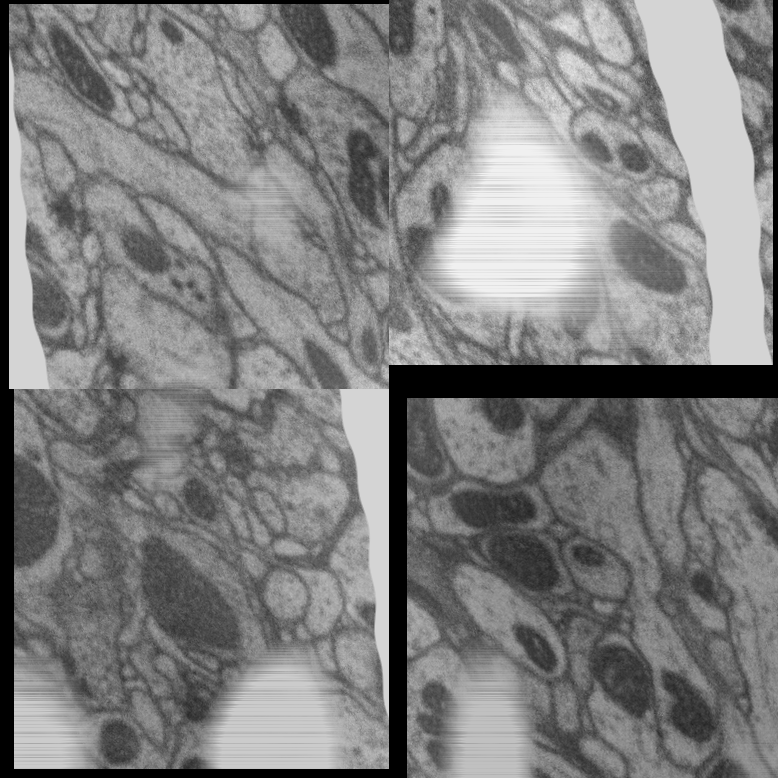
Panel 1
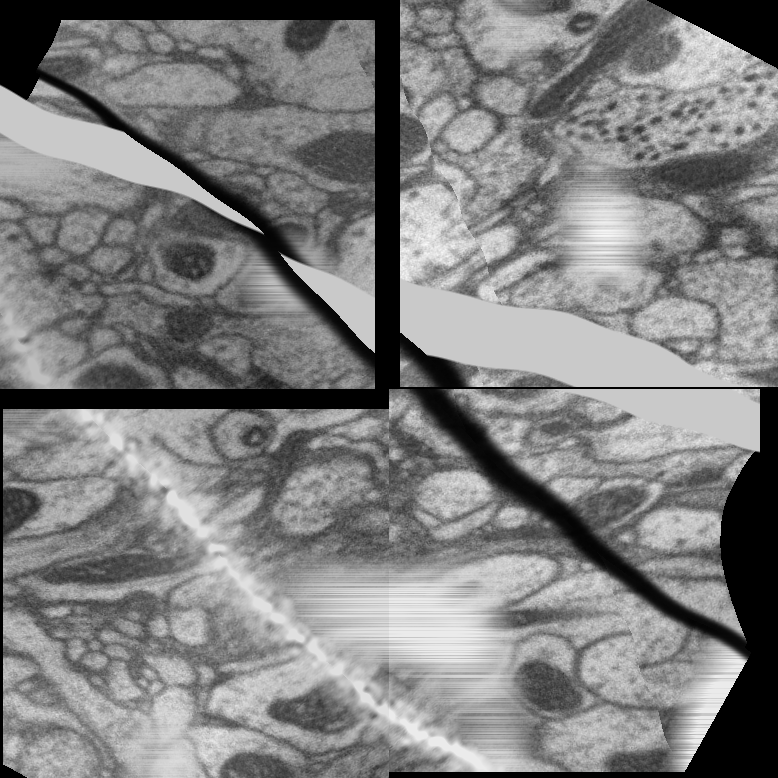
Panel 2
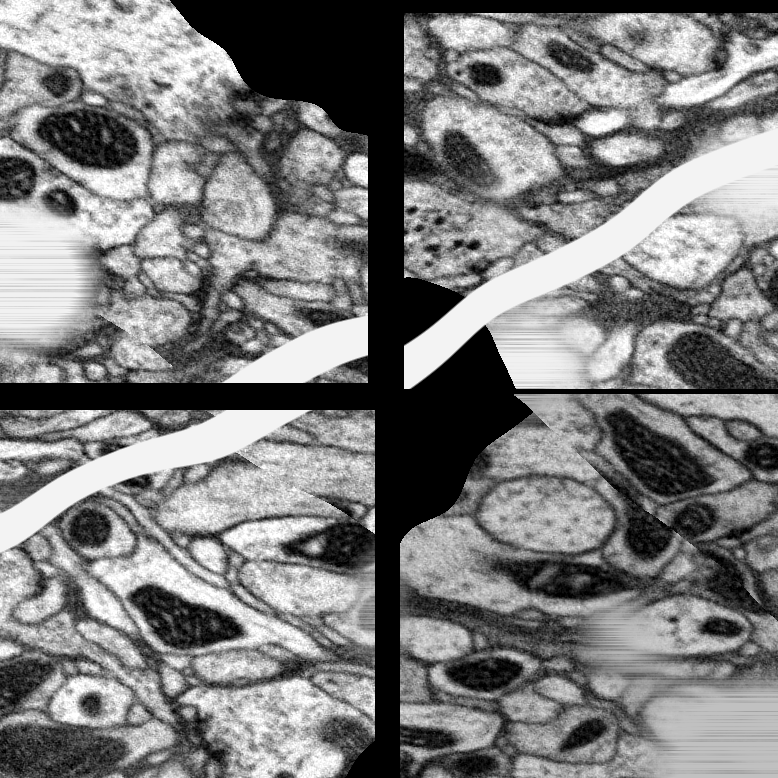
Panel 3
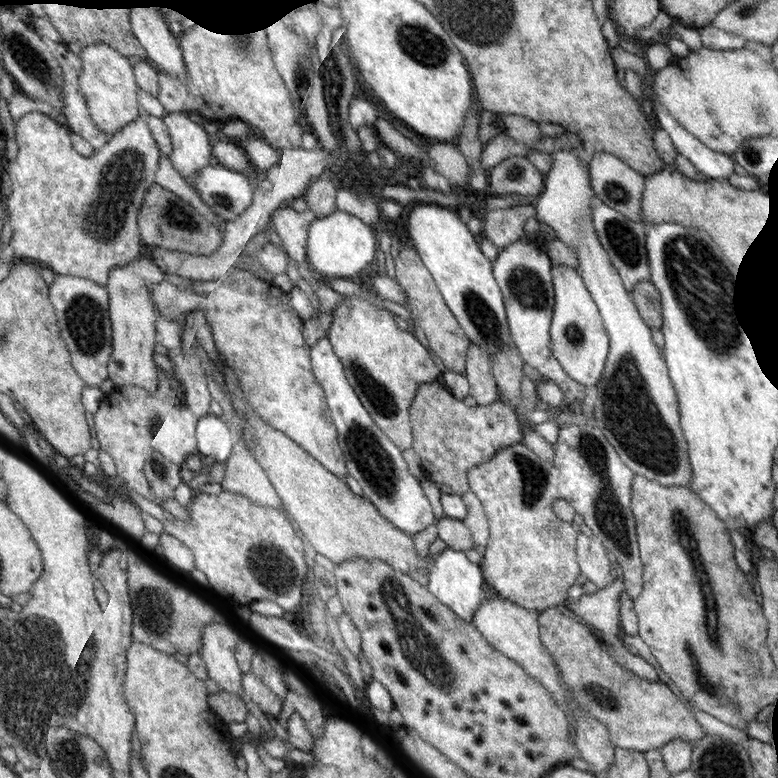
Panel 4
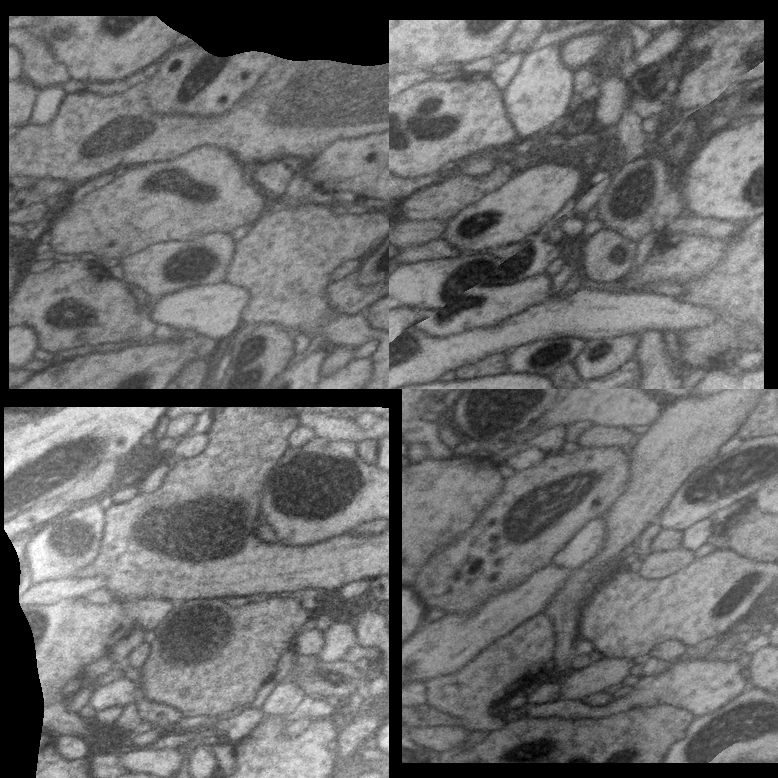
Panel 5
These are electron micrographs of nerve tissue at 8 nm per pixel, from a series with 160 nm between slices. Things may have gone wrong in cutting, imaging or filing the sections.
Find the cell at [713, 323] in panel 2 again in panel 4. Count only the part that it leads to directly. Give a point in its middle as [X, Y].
[132, 310]

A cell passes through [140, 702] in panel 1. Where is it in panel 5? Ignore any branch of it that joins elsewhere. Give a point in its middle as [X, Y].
[49, 592]

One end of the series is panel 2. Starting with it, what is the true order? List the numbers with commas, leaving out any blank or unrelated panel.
2, 3, 1, 5, 4

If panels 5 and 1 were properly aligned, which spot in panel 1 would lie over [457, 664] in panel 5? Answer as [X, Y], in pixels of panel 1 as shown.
[306, 303]

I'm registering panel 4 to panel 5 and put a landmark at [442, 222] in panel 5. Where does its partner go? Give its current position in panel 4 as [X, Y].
[467, 328]

